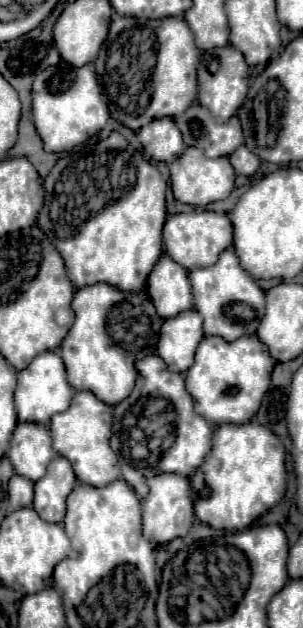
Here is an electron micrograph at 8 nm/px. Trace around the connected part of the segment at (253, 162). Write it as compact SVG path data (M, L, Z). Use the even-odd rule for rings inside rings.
M240 146L230 156L230 162L232 162L236 174L244 174L244 176L252 176L260 166L260 158L254 152L250 152L246 146Z

